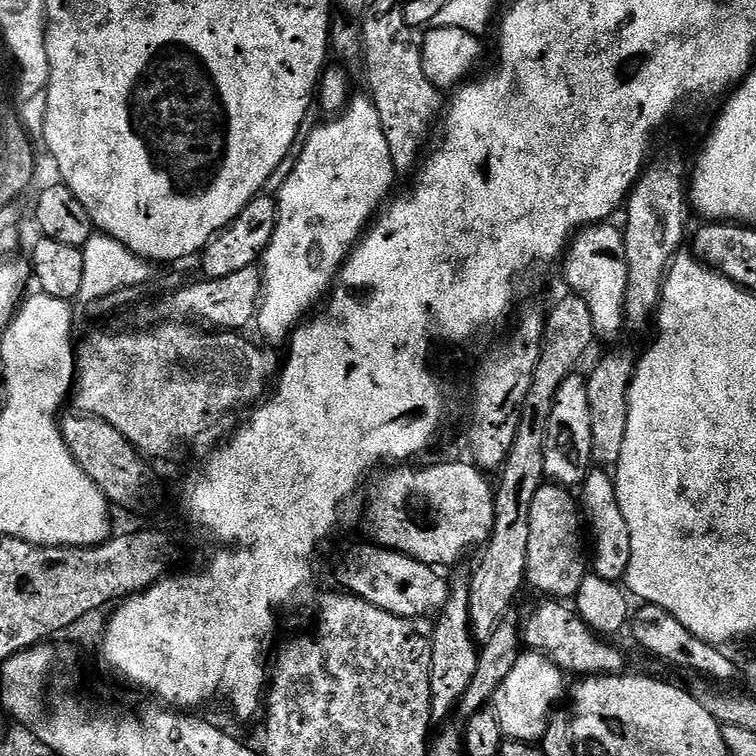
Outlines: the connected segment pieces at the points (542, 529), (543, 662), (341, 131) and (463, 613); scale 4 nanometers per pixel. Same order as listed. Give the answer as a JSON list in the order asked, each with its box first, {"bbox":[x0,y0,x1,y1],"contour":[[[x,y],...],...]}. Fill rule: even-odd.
[{"bbox":[524,482,590,602],"contour":[[[545,482],[538,494],[534,494],[534,503],[530,506],[530,550],[526,558],[524,575],[529,585],[533,584],[545,597],[561,602],[571,601],[578,594],[582,582],[590,574],[590,556],[584,553],[586,544],[586,524],[582,519],[582,508],[571,491],[562,484]]]},{"bbox":[494,651,564,742],"contour":[[[521,651],[514,670],[510,670],[506,682],[498,686],[494,697],[494,711],[508,740],[539,742],[542,739],[549,720],[557,711],[556,703],[564,696],[564,680],[564,671],[543,652]]]},{"bbox":[254,95,398,345],"contour":[[[353,95],[343,112],[325,119],[328,120],[325,124],[318,125],[309,134],[296,165],[286,172],[284,185],[275,193],[276,225],[262,257],[262,295],[254,321],[255,327],[260,327],[261,334],[272,344],[283,345],[306,314],[325,299],[348,253],[359,244],[361,236],[389,199],[392,183],[398,179],[382,130],[382,118],[371,95],[363,95]]]},{"bbox":[430,589,478,722],"contour":[[[451,589],[448,602],[435,617],[431,634],[432,661],[430,662],[430,702],[432,703],[432,719],[439,722],[455,713],[460,707],[462,694],[466,694],[466,686],[470,686],[470,678],[474,678],[474,670],[478,670],[477,641],[472,634],[472,614],[470,612],[469,589]]]}]

